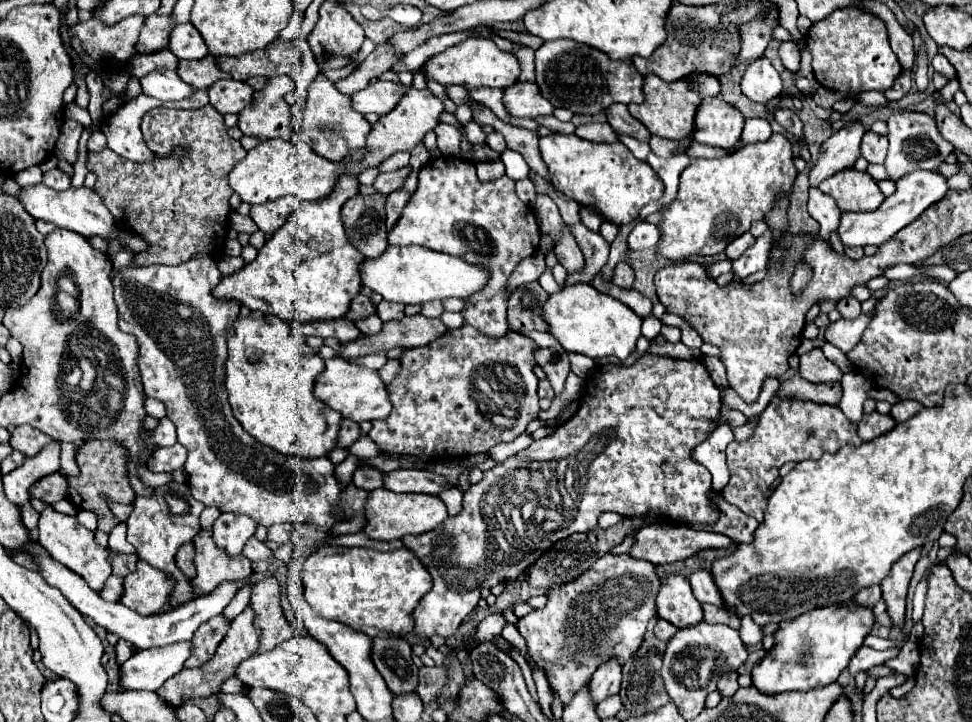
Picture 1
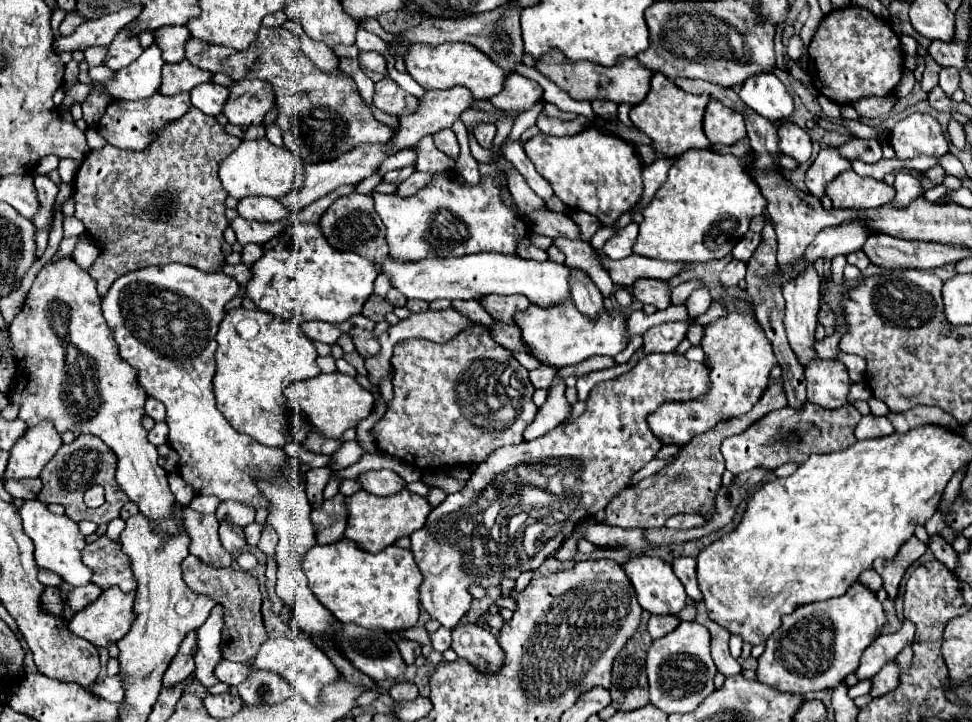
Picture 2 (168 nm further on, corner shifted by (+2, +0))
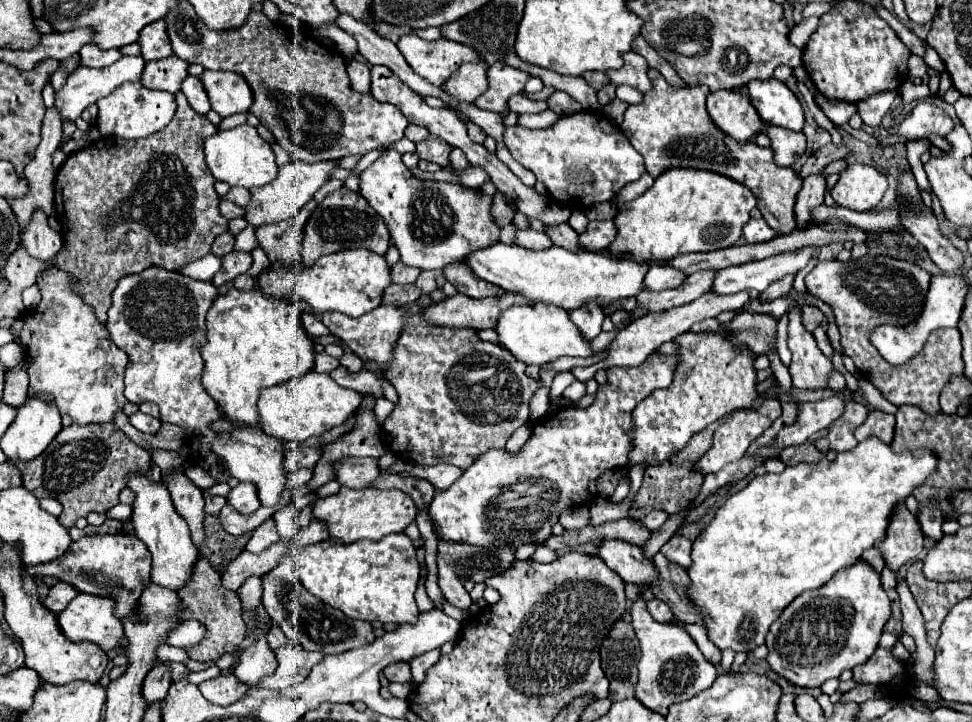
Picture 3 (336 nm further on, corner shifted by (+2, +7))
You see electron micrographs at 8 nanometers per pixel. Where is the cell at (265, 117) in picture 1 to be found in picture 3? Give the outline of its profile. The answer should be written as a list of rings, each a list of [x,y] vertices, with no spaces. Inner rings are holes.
[[[206,70],[200,78],[210,96],[212,110],[216,110],[222,118],[238,112],[248,112],[252,108],[254,94],[242,74]]]

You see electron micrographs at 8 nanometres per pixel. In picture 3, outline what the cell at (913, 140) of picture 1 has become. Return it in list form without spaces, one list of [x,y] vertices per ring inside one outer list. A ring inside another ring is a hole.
[[[918,102],[914,110],[904,118],[904,122],[898,126],[892,126],[890,132],[900,134],[908,140],[924,140],[930,134],[946,138],[948,132],[952,132],[952,128],[954,124],[942,108],[930,102]]]

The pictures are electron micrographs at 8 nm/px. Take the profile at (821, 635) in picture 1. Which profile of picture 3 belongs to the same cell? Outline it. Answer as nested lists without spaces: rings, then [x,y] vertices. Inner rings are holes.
[[[860,560],[860,564],[836,572],[836,576],[832,576],[832,580],[824,588],[818,588],[816,592],[804,592],[804,596],[798,596],[780,614],[780,618],[776,620],[776,624],[772,624],[766,636],[766,646],[768,646],[766,662],[778,676],[786,678],[790,684],[804,688],[822,686],[826,680],[838,678],[844,670],[852,670],[854,666],[864,664],[872,656],[888,618],[890,618],[890,600],[882,590],[880,574],[876,574],[866,562]]]

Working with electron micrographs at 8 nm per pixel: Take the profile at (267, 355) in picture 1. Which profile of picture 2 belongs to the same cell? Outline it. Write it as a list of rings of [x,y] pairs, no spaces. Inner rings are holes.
[[[230,309],[228,315],[222,319],[220,329],[216,333],[218,351],[216,351],[216,375],[214,375],[214,397],[218,411],[228,419],[228,423],[256,441],[260,441],[266,447],[284,447],[288,441],[292,441],[292,415],[286,407],[284,389],[304,381],[308,377],[320,375],[320,367],[316,365],[316,347],[314,343],[302,333],[300,325],[296,321],[278,319],[274,315],[268,315],[260,309]]]

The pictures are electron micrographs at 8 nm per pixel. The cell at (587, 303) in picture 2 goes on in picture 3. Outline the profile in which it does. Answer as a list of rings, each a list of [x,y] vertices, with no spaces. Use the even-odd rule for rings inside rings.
[[[584,304],[576,310],[570,312],[572,322],[580,328],[580,332],[584,332],[584,336],[596,338],[602,332],[602,322],[604,322],[604,310],[598,304]]]

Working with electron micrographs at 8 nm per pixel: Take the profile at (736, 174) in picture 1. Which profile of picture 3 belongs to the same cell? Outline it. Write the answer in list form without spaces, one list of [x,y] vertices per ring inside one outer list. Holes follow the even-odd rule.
[[[668,168],[654,180],[652,188],[648,188],[640,198],[624,204],[622,210],[618,210],[616,216],[618,236],[616,244],[608,246],[608,250],[616,254],[628,252],[632,258],[642,262],[642,260],[670,260],[672,256],[684,252],[712,252],[728,248],[736,244],[738,238],[742,236],[742,226],[750,220],[750,210],[756,204],[758,198],[752,194],[752,190],[728,176],[694,168]]]

